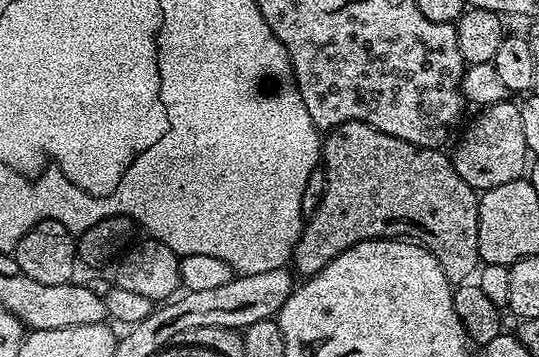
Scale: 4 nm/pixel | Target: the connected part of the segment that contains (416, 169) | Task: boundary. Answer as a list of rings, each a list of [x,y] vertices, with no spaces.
[[[347,121],[338,127],[327,130],[326,136],[322,141],[322,168],[324,170],[324,193],[320,197],[320,202],[316,205],[315,211],[305,220],[304,230],[300,233],[298,243],[292,252],[290,262],[291,268],[295,270],[301,278],[307,279],[314,276],[318,271],[322,271],[322,267],[326,267],[326,263],[330,263],[339,253],[346,251],[350,247],[354,247],[363,241],[375,241],[377,239],[411,239],[417,245],[422,245],[430,250],[434,255],[434,259],[438,259],[438,263],[442,267],[442,275],[446,275],[446,279],[450,283],[464,283],[469,280],[468,277],[479,270],[482,262],[480,252],[478,251],[478,193],[476,190],[468,186],[458,175],[453,165],[453,158],[448,153],[440,153],[439,148],[427,149],[421,145],[414,143],[406,143],[406,139],[398,139],[394,135],[386,135],[386,131],[378,131],[378,127],[370,127],[370,123],[362,123],[361,121]]]

